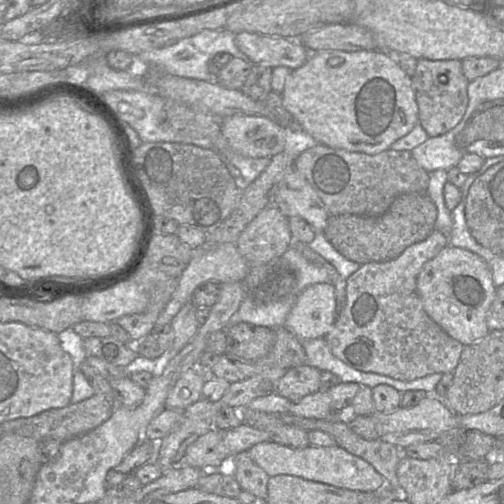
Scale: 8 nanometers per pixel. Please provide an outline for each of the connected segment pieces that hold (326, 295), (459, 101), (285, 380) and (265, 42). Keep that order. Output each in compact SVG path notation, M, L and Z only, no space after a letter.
M317 283L295 294L283 327L301 341L324 338L336 318L334 287L330 283Z
M418 59L411 82L418 105L418 124L429 137L445 134L459 124L468 106L469 84L460 60Z
M303 364L288 369L279 379L274 392L296 401L321 389L320 370Z
M259 33L235 34L235 44L253 64L297 69L305 64L310 51L297 38L283 38Z

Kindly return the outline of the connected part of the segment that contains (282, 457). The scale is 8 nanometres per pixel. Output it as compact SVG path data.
M267 441L254 445L248 453L252 461L262 468L269 477L291 475L361 492L374 492L386 483L385 478L370 463L349 453L339 445L330 447L309 445L304 448L294 448L274 441Z

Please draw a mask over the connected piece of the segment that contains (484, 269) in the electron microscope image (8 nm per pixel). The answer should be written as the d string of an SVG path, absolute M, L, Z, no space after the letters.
M448 244L423 266L416 286L425 312L450 337L465 346L487 336L487 314L497 287L489 266L481 257Z

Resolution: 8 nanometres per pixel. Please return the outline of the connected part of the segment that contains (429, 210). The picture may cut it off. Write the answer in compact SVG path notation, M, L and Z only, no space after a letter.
M424 193L403 194L378 217L353 214L330 215L324 235L346 259L360 265L397 258L407 247L423 241L435 229L437 208Z

